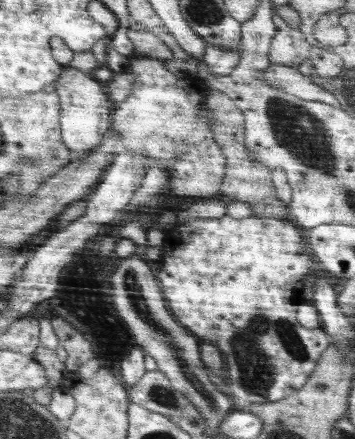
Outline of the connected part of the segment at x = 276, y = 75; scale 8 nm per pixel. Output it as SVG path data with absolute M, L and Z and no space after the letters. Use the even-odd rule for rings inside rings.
M273 64L261 72L263 79L279 91L300 97L302 100L318 101L338 107L335 93L322 88L315 81L311 81L298 68L288 65Z

